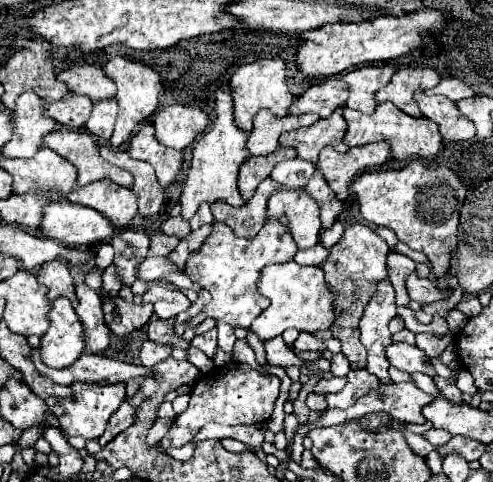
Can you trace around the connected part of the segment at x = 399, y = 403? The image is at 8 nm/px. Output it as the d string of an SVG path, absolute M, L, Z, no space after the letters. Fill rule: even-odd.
M389 383L389 385L383 385L383 387L377 387L377 389L371 389L365 397L361 397L361 401L357 401L353 407L349 409L333 409L333 407L327 407L327 411L323 413L323 417L319 417L317 421L308 425L299 426L294 434L293 445L291 451L291 458L298 464L302 461L302 454L305 450L303 445L303 439L307 436L308 432L314 428L327 427L335 425L335 423L343 423L343 421L351 421L351 419L359 419L363 417L365 413L371 413L371 411L385 411L389 413L393 419L397 421L403 421L403 423L425 423L425 417L421 415L421 409L423 405L429 405L429 401L433 401L431 395L423 393L421 389L417 389L415 383Z

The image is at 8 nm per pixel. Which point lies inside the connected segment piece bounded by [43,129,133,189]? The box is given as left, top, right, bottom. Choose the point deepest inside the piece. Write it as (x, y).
(80, 148)

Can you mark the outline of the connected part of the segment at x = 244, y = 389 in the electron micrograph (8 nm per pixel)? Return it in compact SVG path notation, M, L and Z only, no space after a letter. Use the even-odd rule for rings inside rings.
M225 363L221 367L211 369L209 373L201 375L199 381L193 385L189 407L179 413L167 435L161 439L161 445L167 447L183 447L197 435L197 431L205 423L221 423L221 425L253 425L253 423L265 423L271 413L273 405L279 395L277 377L269 377L267 373L259 373L257 369L245 365L245 363Z

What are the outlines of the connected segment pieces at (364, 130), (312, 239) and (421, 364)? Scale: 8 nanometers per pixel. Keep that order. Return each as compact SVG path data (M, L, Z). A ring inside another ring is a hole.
M383 103L375 109L373 115L363 115L353 109L343 107L343 117L347 121L347 133L345 133L345 143L347 147L357 147L357 145L367 145L367 143L379 143L387 141L393 153L393 159L397 161L433 161L441 151L441 133L433 121L423 121L423 117L409 117L403 111L397 111L393 103Z
M279 189L267 201L265 219L281 219L287 217L287 229L293 233L293 239L299 249L309 249L317 245L319 233L319 207L317 203L305 193L305 189L285 191Z
M393 343L387 347L387 359L393 367L397 367L399 371L405 373L425 373L429 377L435 377L435 367L431 365L431 361L425 357L425 353L421 353L421 349L417 349L415 345L407 345L407 343Z

